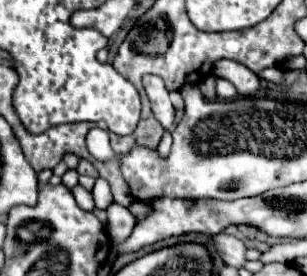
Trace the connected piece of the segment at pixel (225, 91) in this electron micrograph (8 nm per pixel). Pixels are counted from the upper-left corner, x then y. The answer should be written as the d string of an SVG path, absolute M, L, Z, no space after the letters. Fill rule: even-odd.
M217 78L217 96L219 96L219 100L233 100L237 96L237 90L227 80Z

